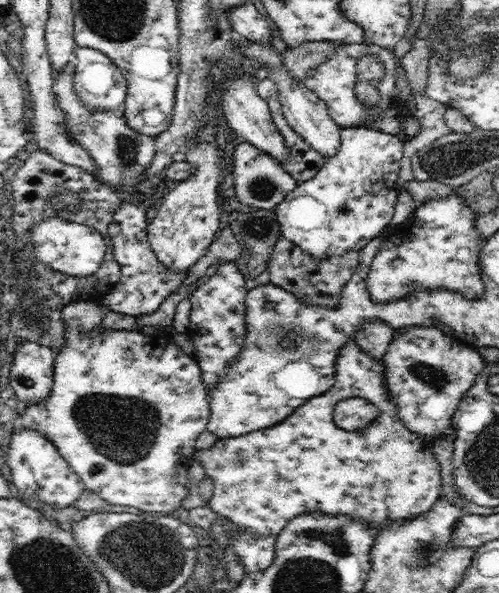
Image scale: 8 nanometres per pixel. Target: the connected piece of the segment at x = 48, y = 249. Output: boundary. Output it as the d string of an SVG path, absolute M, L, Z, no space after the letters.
M57 215L52 218L40 219L30 229L30 249L32 257L38 263L44 263L49 269L59 273L77 277L89 277L103 265L107 245L103 234L93 228L80 224L74 219Z

